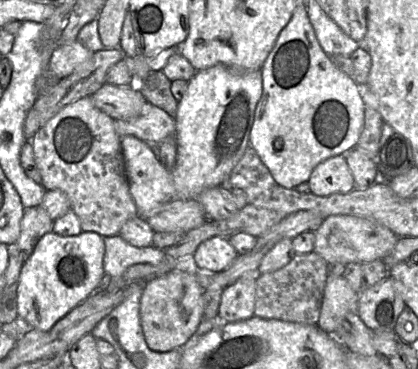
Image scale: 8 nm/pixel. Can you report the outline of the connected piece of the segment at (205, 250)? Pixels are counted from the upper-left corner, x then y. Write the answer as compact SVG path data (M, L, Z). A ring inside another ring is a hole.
M211 237L199 244L190 263L200 271L218 273L224 271L237 259L238 254L227 237Z

